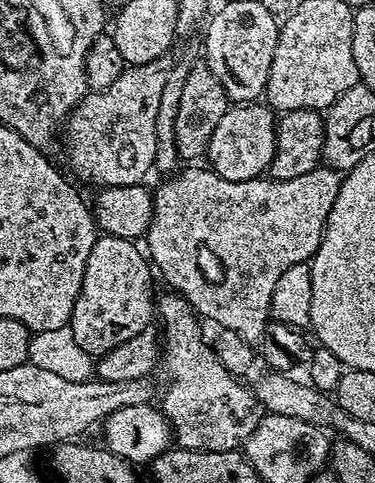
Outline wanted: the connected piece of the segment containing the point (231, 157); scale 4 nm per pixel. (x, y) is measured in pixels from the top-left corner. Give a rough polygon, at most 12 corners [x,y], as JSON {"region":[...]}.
{"region":[[260,101],[229,106],[207,166],[226,181],[261,178],[277,116]]}

